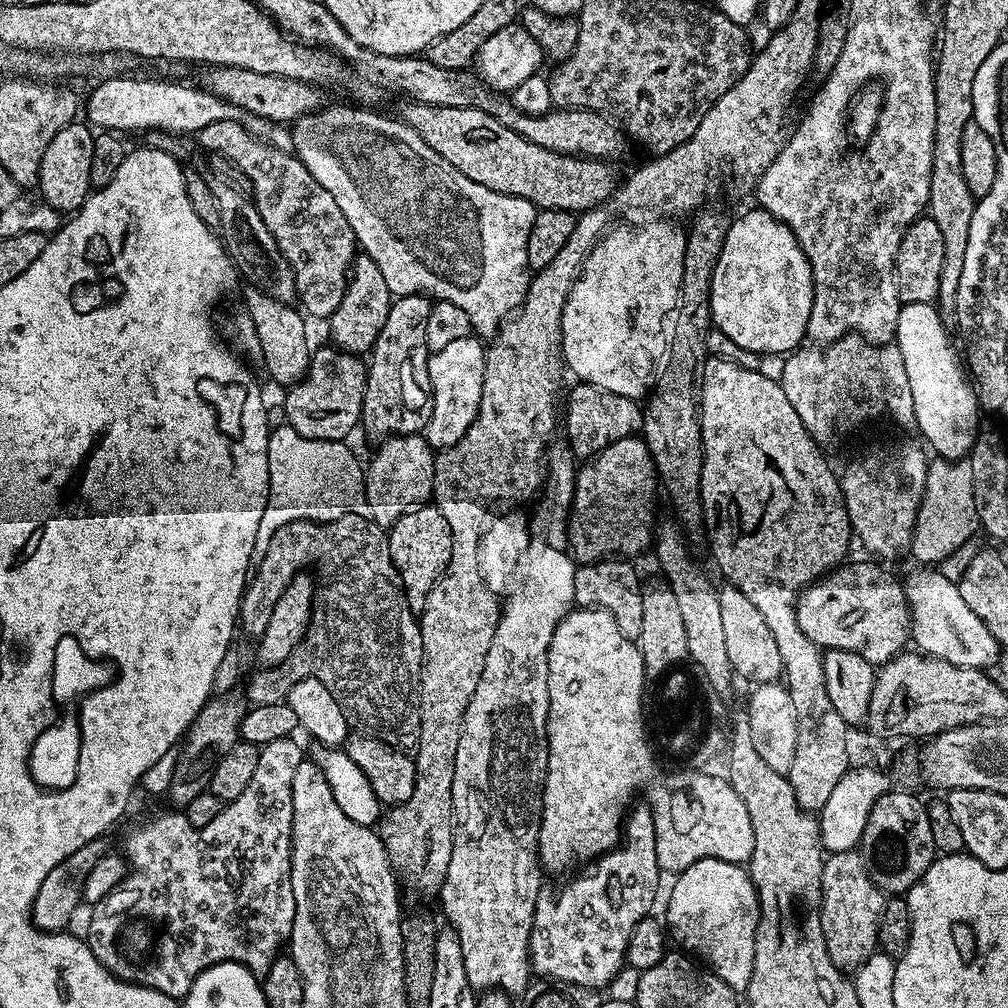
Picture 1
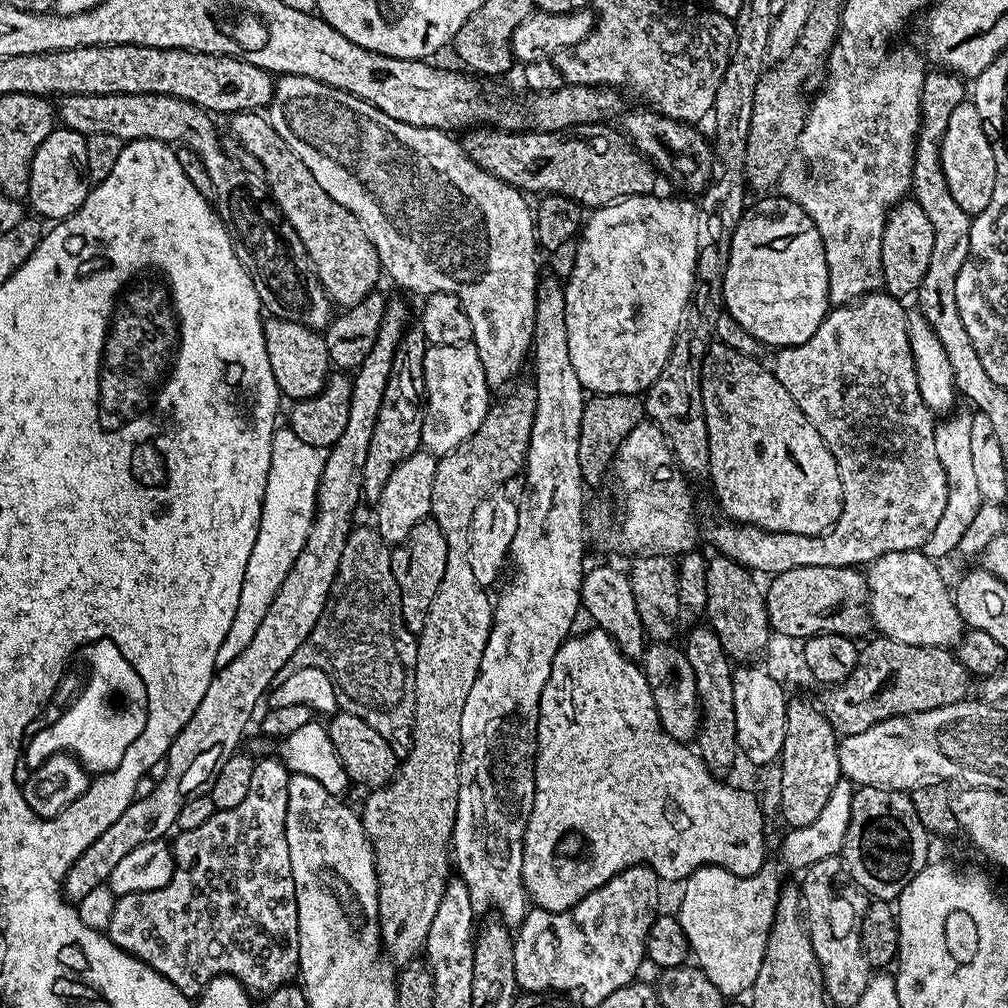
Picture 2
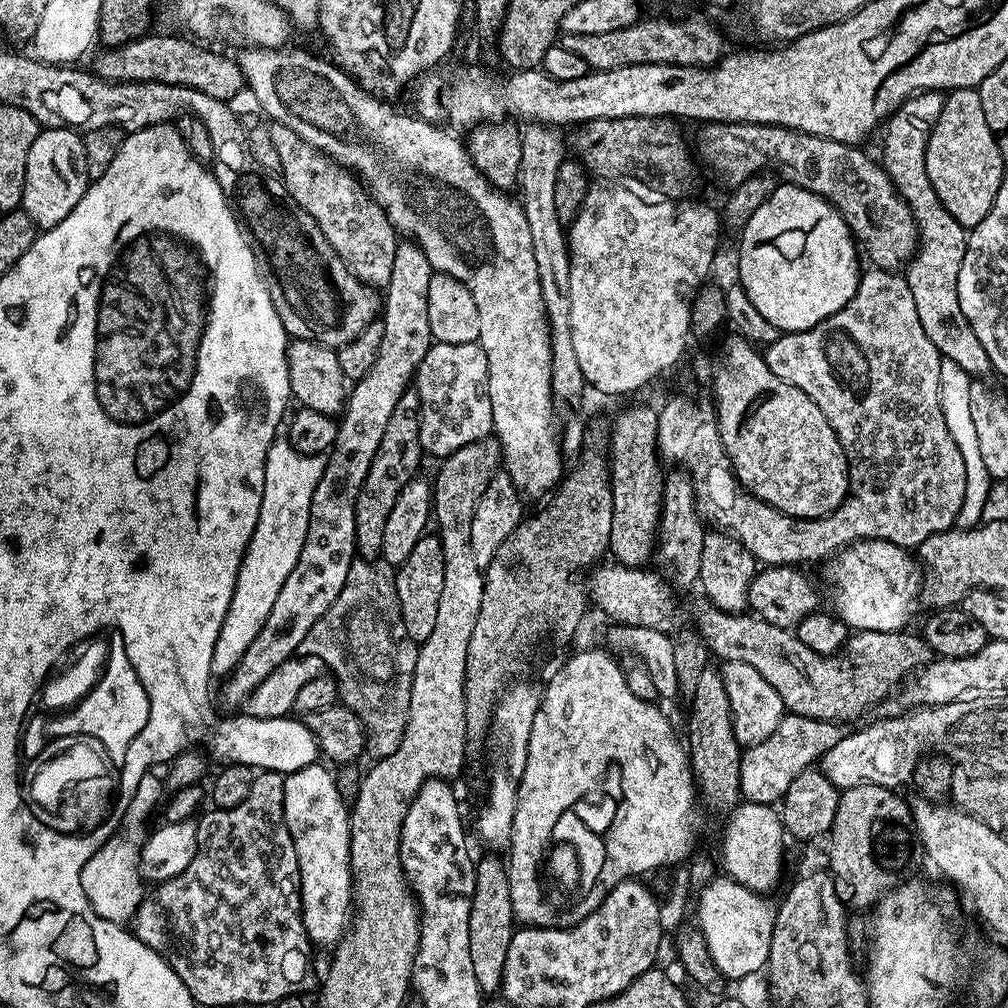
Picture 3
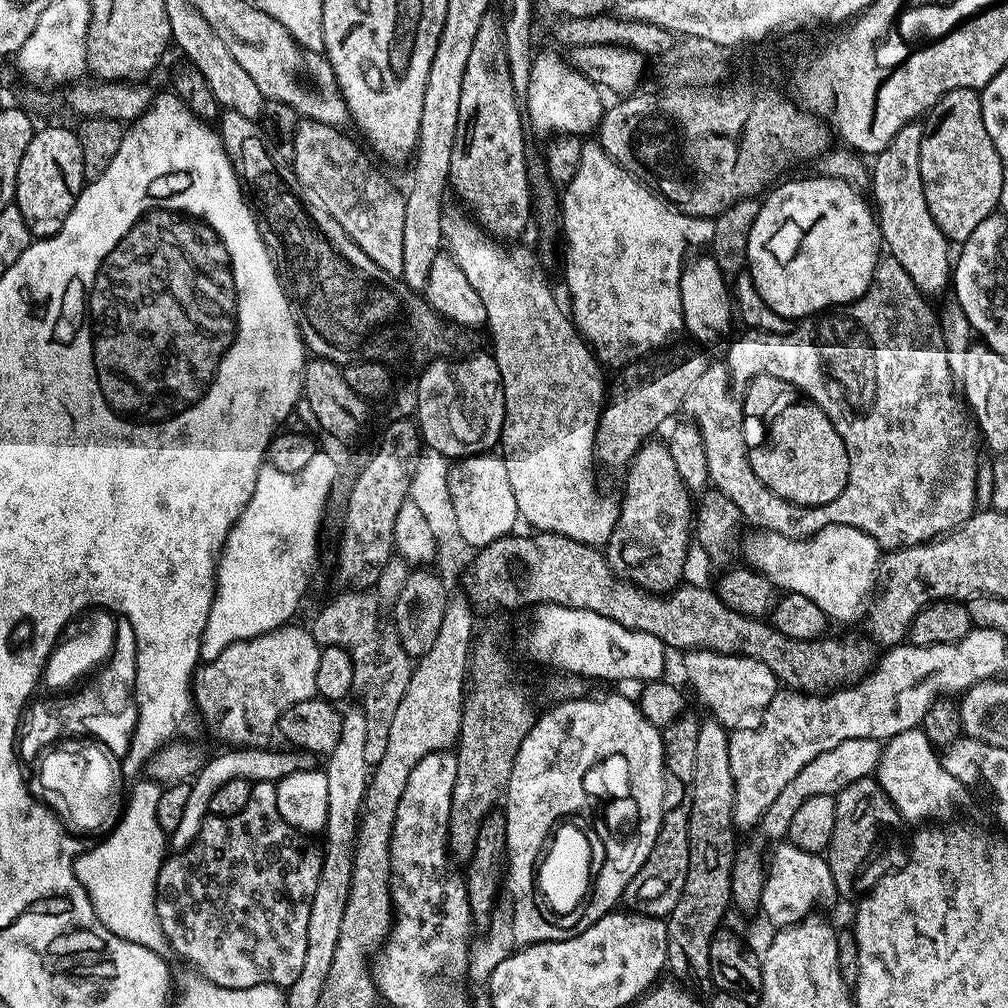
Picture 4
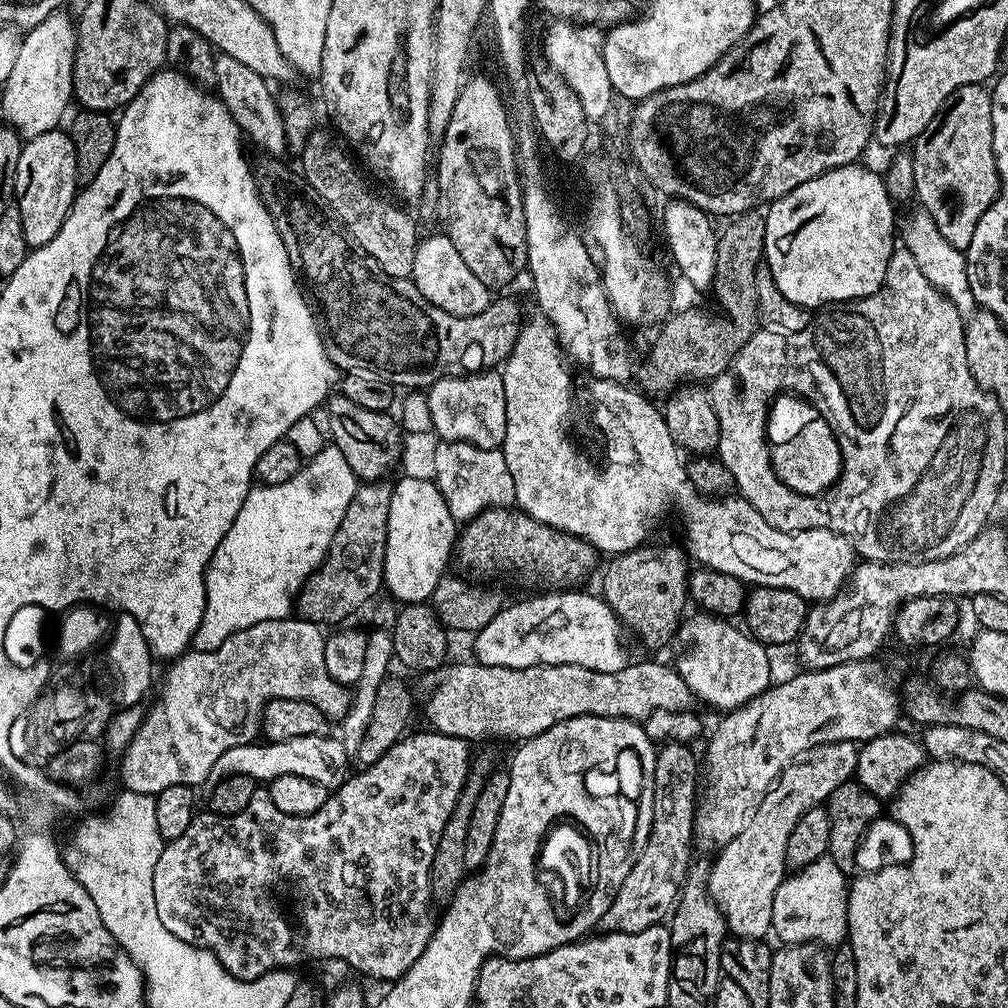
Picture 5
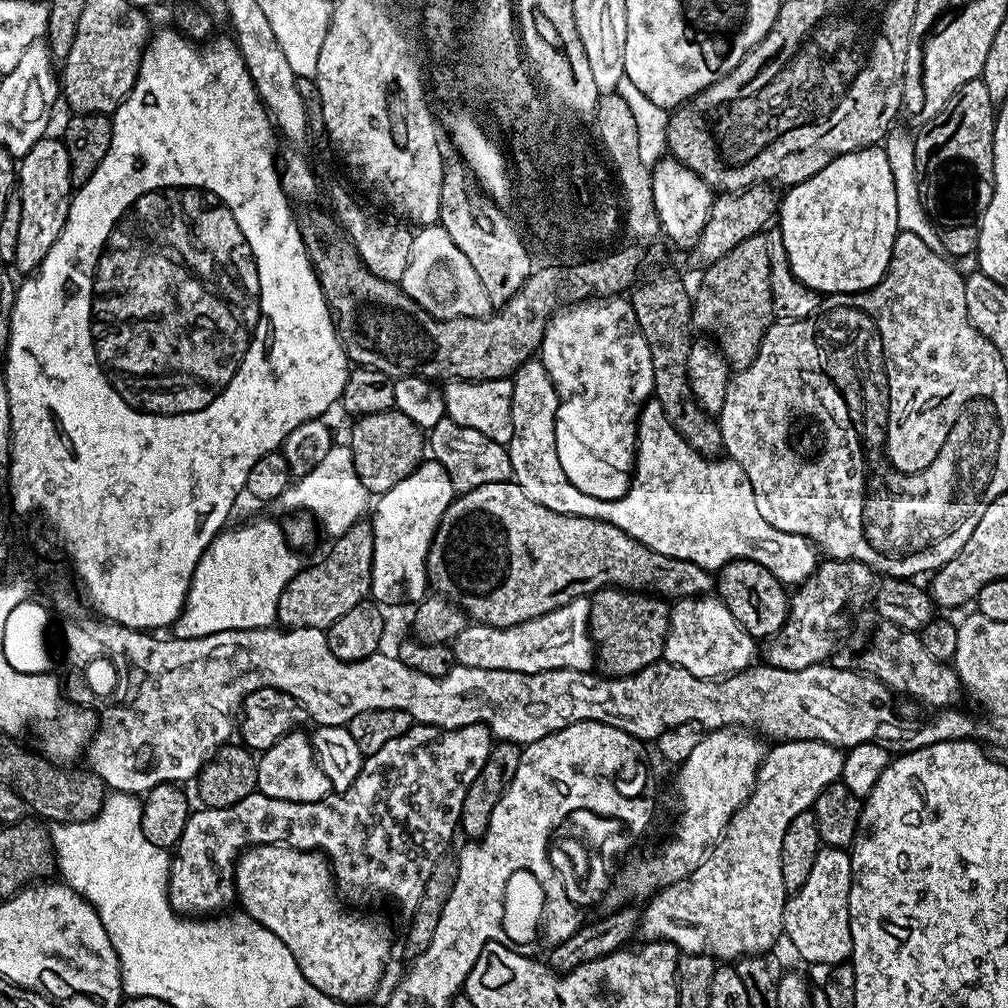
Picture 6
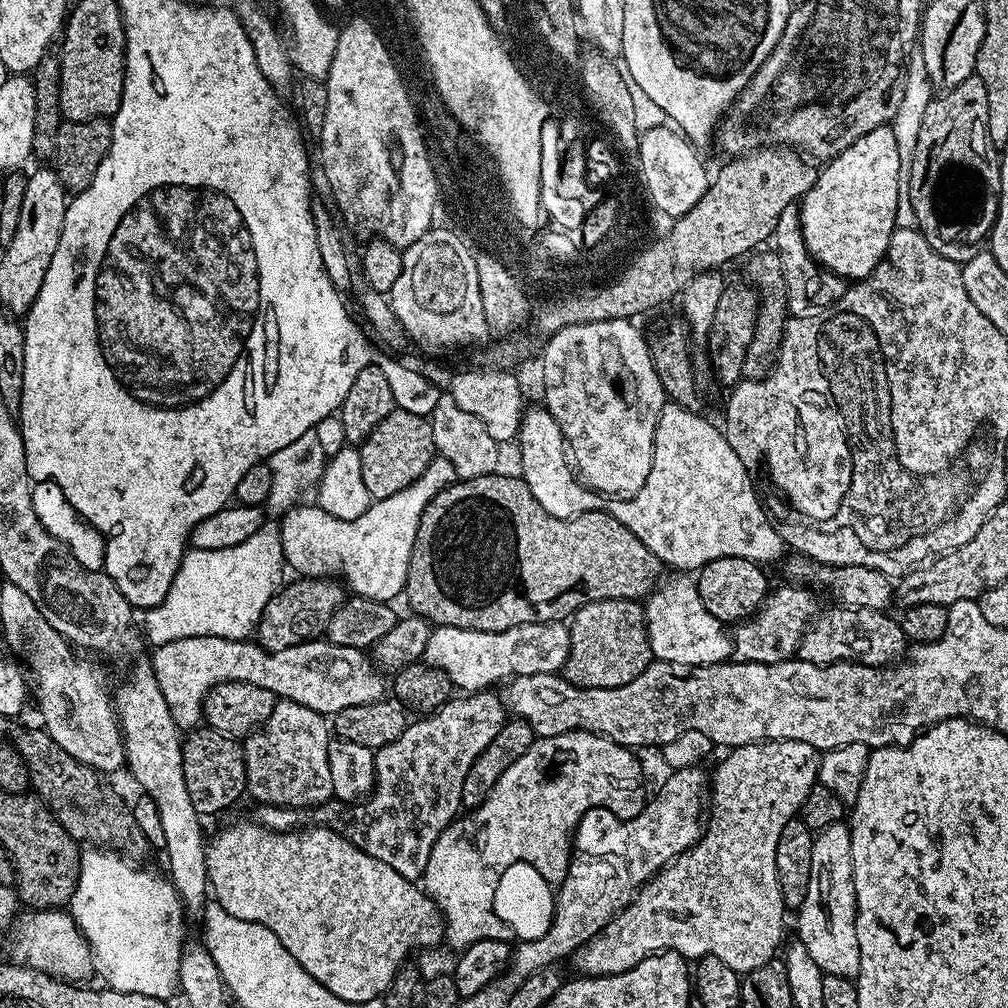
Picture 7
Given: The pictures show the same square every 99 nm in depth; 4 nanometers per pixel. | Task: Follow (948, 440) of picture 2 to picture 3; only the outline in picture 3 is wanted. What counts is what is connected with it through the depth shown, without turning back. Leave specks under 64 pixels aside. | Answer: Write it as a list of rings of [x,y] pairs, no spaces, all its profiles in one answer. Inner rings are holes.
[[[941,359],[940,362],[940,409],[946,422],[946,430],[958,446],[958,454],[962,454],[962,463],[966,466],[966,493],[963,495],[962,506],[956,515],[955,525],[959,529],[977,527],[983,521],[982,509],[992,485],[992,479],[986,465],[982,462],[982,454],[978,447],[978,437],[974,430],[974,417],[970,411],[970,386],[974,382],[968,372],[958,366],[958,362]]]

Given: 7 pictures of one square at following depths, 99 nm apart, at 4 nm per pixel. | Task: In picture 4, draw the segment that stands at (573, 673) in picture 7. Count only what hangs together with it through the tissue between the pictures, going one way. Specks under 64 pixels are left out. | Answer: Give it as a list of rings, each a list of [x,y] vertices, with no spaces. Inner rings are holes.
[[[655,440],[645,441],[627,465],[624,476],[624,497],[619,497],[620,517],[614,526],[612,536],[606,542],[608,565],[615,576],[644,588],[648,592],[667,594],[685,579],[684,567],[688,564],[688,538],[694,530],[694,502],[688,488],[675,469],[667,445]]]

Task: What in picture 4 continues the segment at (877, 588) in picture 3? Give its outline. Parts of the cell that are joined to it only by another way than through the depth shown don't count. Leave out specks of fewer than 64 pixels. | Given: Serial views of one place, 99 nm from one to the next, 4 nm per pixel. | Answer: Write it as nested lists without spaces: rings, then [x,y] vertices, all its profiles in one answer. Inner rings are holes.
[[[848,525],[820,526],[811,536],[803,538],[782,536],[770,530],[752,530],[745,540],[743,537],[742,556],[743,552],[748,559],[745,560],[747,567],[763,574],[777,589],[810,598],[818,610],[828,615],[829,621],[841,620],[844,624],[865,615],[882,568],[882,549],[878,541],[870,533]]]

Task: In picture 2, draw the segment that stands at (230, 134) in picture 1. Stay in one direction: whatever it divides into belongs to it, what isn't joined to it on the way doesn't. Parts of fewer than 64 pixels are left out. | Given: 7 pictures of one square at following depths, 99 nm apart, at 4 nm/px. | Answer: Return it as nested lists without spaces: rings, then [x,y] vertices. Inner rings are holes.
[[[259,111],[234,112],[231,113],[229,120],[232,120],[228,128],[232,131],[233,138],[264,167],[264,176],[268,179],[269,190],[272,191],[271,203],[279,208],[280,215],[290,222],[290,226],[294,226],[305,252],[308,253],[308,259],[316,269],[316,276],[333,305],[351,306],[362,302],[362,298],[377,291],[379,284],[376,283],[382,280],[378,250],[374,248],[374,242],[368,237],[358,217],[350,214],[346,206],[334,202],[334,198],[330,198],[330,194],[326,194],[326,190],[322,190],[322,186],[314,182],[314,174],[310,174],[306,162],[302,162],[302,158],[298,158],[298,154],[294,154],[294,150],[286,146],[284,139],[276,133],[274,126],[268,121],[267,115]]]

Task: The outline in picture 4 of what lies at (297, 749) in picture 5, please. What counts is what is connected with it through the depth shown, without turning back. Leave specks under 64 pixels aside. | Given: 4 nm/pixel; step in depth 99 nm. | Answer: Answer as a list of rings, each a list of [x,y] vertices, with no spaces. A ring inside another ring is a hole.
[[[243,746],[235,747],[233,750],[224,750],[221,756],[216,756],[212,761],[205,763],[200,771],[196,773],[191,781],[192,793],[190,802],[186,802],[186,810],[182,814],[182,822],[178,822],[178,830],[170,834],[170,844],[173,849],[183,850],[189,848],[196,836],[200,833],[200,827],[205,816],[209,815],[208,803],[210,798],[214,798],[214,790],[218,786],[223,786],[225,782],[230,782],[234,778],[243,780],[286,780],[297,775],[299,768],[308,768],[312,764],[313,757],[308,754],[301,754],[296,750],[287,750],[288,752],[271,752],[271,747],[246,748]]]

